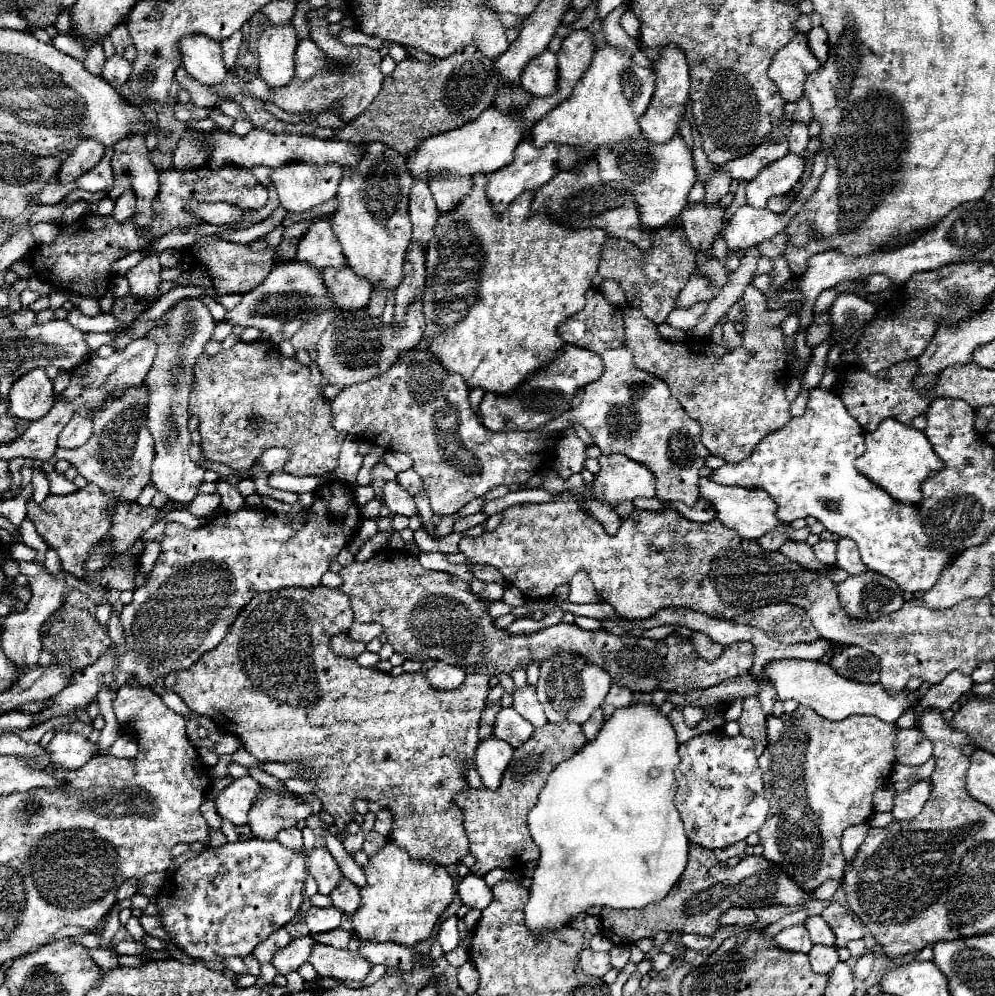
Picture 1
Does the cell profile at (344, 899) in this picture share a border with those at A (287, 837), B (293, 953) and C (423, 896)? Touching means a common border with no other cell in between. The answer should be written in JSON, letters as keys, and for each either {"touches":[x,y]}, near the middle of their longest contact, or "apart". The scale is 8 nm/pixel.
{"A":"apart","B":"apart","C":{"touches":[360,902]}}

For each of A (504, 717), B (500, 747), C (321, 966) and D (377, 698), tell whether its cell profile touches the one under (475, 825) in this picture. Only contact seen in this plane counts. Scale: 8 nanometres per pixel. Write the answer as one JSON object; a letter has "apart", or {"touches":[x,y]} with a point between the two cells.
{"A":{"touches":[526,740]},"B":{"touches":[502,774]},"C":"apart","D":{"touches":[462,817]}}

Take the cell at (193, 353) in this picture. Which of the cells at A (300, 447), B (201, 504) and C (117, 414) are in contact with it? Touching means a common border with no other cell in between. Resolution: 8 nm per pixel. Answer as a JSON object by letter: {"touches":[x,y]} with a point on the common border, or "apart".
{"A":{"touches":[191,385]},"B":{"touches":[190,500]},"C":{"touches":[149,430]}}

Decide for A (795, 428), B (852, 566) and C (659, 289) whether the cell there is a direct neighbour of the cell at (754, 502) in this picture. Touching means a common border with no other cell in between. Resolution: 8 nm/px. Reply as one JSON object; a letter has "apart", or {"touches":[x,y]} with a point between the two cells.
{"A":{"touches":[752,488]},"B":"apart","C":"apart"}

